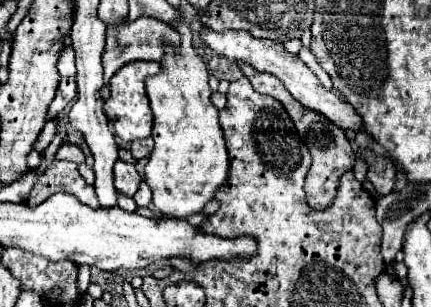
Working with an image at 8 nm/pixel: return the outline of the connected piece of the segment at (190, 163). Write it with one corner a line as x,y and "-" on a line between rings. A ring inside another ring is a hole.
179,19
173,27
181,33
181,47
165,49
161,73
147,77
147,97
153,109
155,147
145,167
145,181
153,191
153,205
167,217
191,217
215,199
219,187
229,179
229,153
219,123
219,111
211,103
207,65
191,45
189,25

